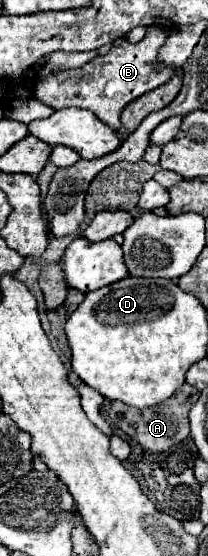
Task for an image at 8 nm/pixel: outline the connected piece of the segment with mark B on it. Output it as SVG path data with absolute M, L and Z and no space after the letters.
M152 26L148 28L146 36L136 44L130 44L130 42L114 44L106 56L98 56L92 62L84 64L82 68L42 76L34 84L34 98L42 100L42 104L54 110L68 108L68 106L86 108L94 112L96 118L100 118L112 130L120 132L122 130L120 112L130 100L158 88L172 76L180 74L180 72L174 72L174 68L166 68L166 64L158 64L158 48L162 48L162 44L166 42L166 36L168 36L166 28Z

